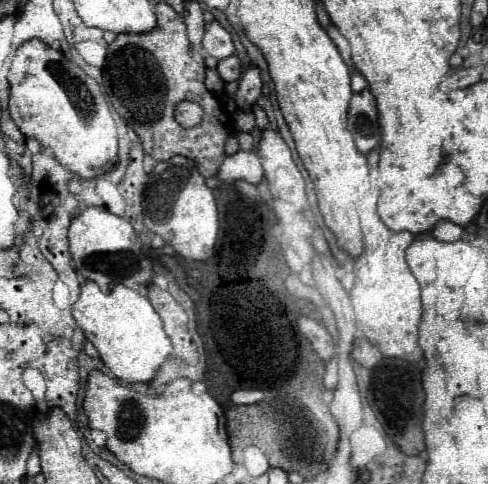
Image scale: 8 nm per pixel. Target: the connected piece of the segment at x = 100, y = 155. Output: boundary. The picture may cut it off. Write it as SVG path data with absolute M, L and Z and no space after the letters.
M40 39L26 41L24 45L20 45L20 49L14 55L12 69L8 73L8 83L12 89L10 101L8 101L8 111L10 111L12 121L18 125L22 135L34 137L42 147L48 147L66 169L78 173L84 179L92 179L110 171L116 165L118 131L116 131L116 123L112 119L110 107L106 103L104 91L92 77L88 77L82 71L82 67L74 63L66 63L62 51L52 49Z

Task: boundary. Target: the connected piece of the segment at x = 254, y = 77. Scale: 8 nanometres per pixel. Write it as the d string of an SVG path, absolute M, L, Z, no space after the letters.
M250 65L240 81L238 81L238 91L234 99L239 110L250 111L252 105L256 103L256 99L262 95L262 78L260 69L256 65Z

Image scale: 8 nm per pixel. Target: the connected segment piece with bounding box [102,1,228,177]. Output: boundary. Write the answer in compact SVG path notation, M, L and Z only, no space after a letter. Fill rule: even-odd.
M166 1L156 5L156 15L158 29L146 33L120 33L108 45L106 63L102 67L104 89L116 111L136 131L144 151L154 161L168 161L174 155L184 155L198 163L210 163L198 165L198 171L202 171L204 177L212 177L224 159L228 127L218 109L218 101L204 87L206 65L202 55L190 47L182 15L178 15ZM184 99L196 101L204 107L202 123L192 129L184 129L174 119L174 107Z

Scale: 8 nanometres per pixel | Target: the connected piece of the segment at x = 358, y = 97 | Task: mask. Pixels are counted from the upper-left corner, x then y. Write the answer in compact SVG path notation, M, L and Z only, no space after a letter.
M368 89L352 95L348 119L356 147L362 153L372 151L380 143L380 129L376 117L376 101Z

